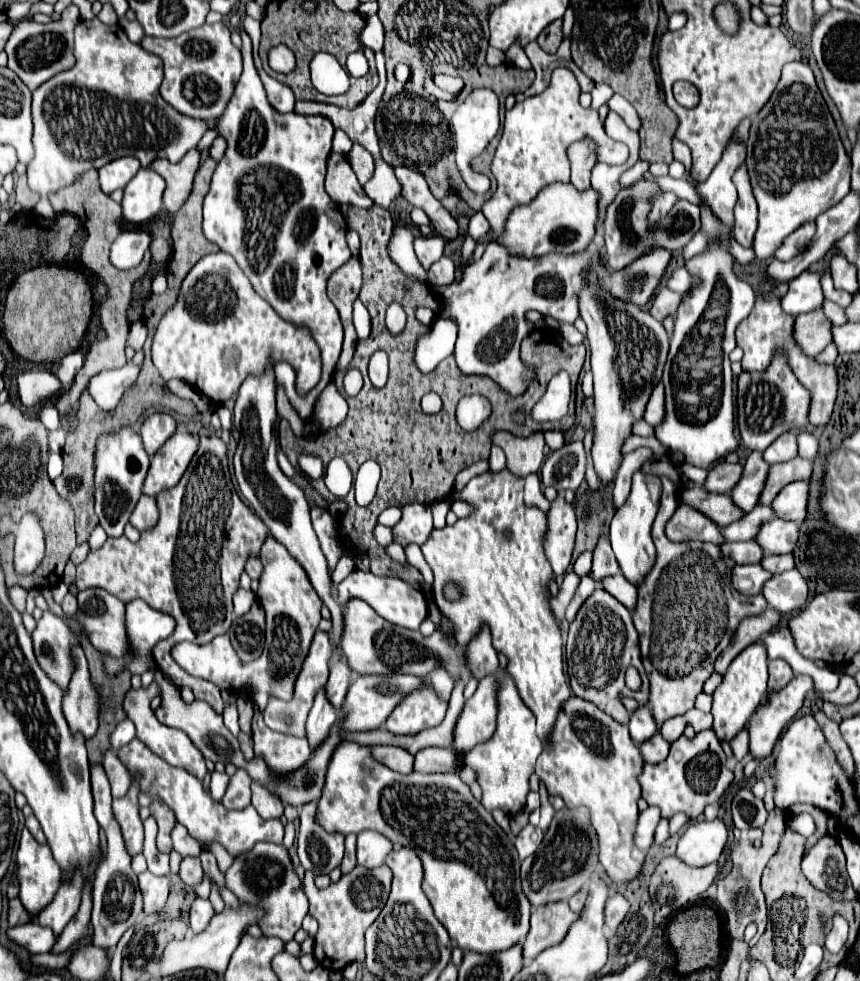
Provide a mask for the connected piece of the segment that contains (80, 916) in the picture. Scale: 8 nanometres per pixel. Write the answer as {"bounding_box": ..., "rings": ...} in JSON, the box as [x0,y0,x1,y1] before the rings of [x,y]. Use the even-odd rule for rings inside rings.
{"bounding_box":[53,882,91,952],"rings":[[[85,882],[81,908],[79,908],[79,912],[73,916],[73,920],[65,926],[65,930],[61,932],[61,936],[59,936],[59,944],[53,948],[53,952],[63,952],[63,950],[69,948],[75,940],[79,940],[79,938],[83,938],[83,936],[87,934],[89,914],[91,914],[91,896],[89,896],[89,884]]]}

